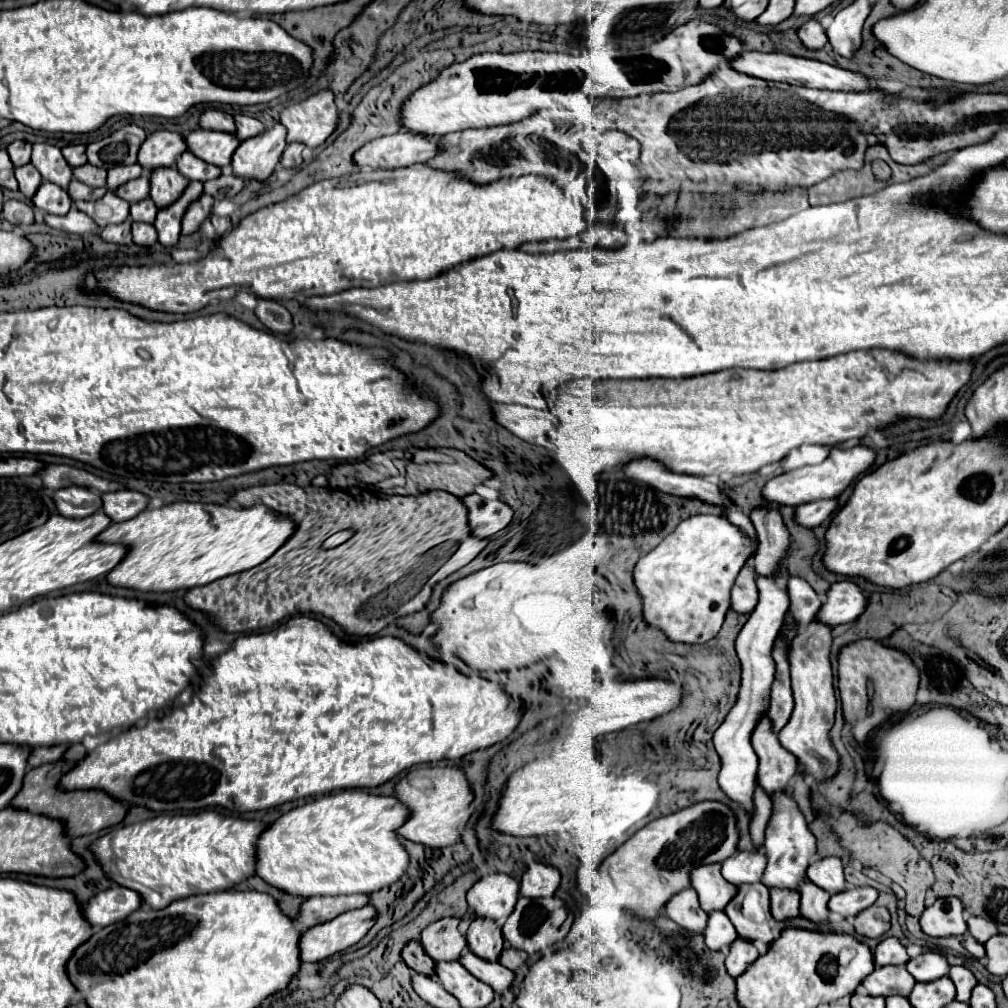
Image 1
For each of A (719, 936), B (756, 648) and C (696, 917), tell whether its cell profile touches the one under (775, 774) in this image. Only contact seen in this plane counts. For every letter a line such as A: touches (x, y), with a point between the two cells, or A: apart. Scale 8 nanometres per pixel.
A: apart
B: touches (753, 746)
C: apart

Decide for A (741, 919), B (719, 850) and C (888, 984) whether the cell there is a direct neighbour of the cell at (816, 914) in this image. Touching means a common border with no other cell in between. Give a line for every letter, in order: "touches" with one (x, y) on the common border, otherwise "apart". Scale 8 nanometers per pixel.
A: apart
B: apart
C: apart

